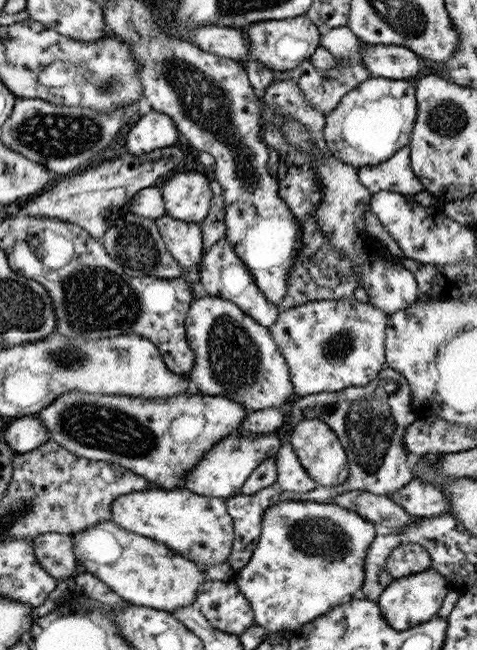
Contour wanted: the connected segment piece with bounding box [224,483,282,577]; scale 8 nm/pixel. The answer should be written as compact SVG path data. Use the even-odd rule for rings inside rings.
M277 483L261 489L253 495L239 494L224 500L233 525L233 540L227 564L233 570L234 577L249 562L251 553L256 547L263 511L280 500L282 489Z

